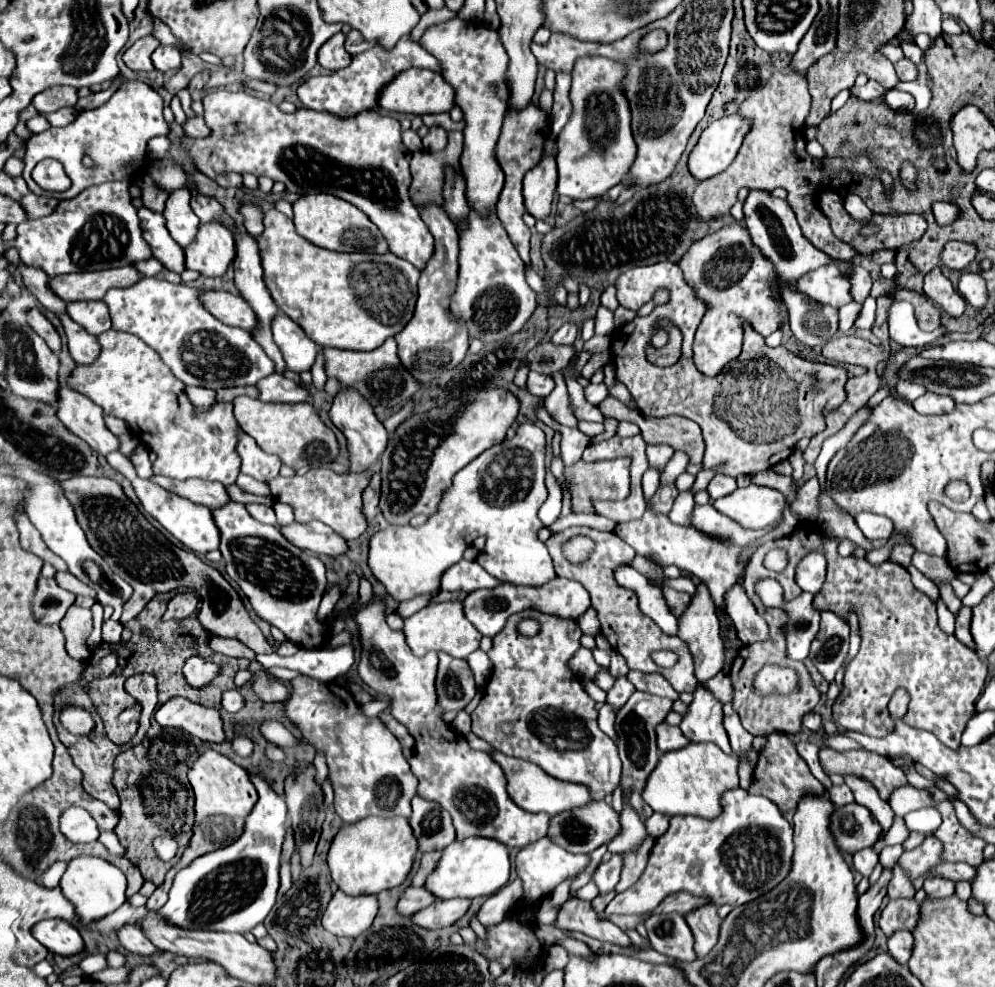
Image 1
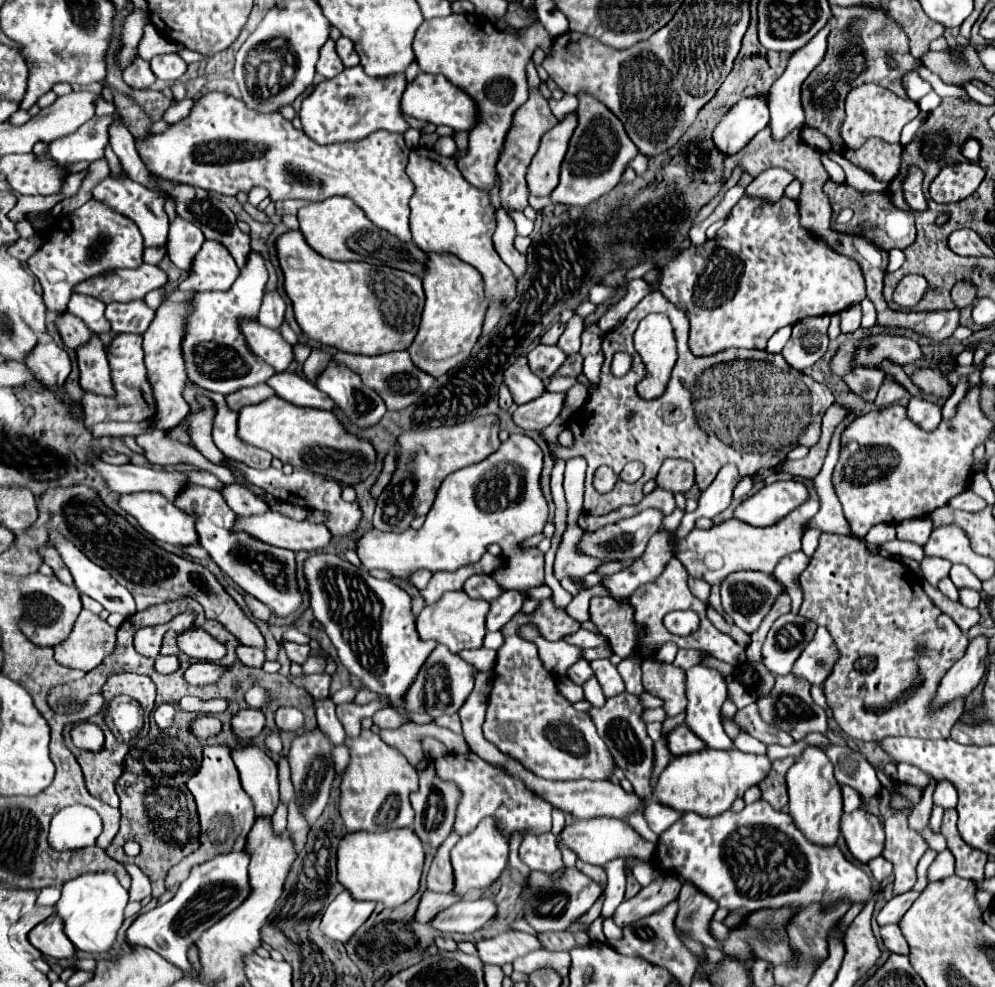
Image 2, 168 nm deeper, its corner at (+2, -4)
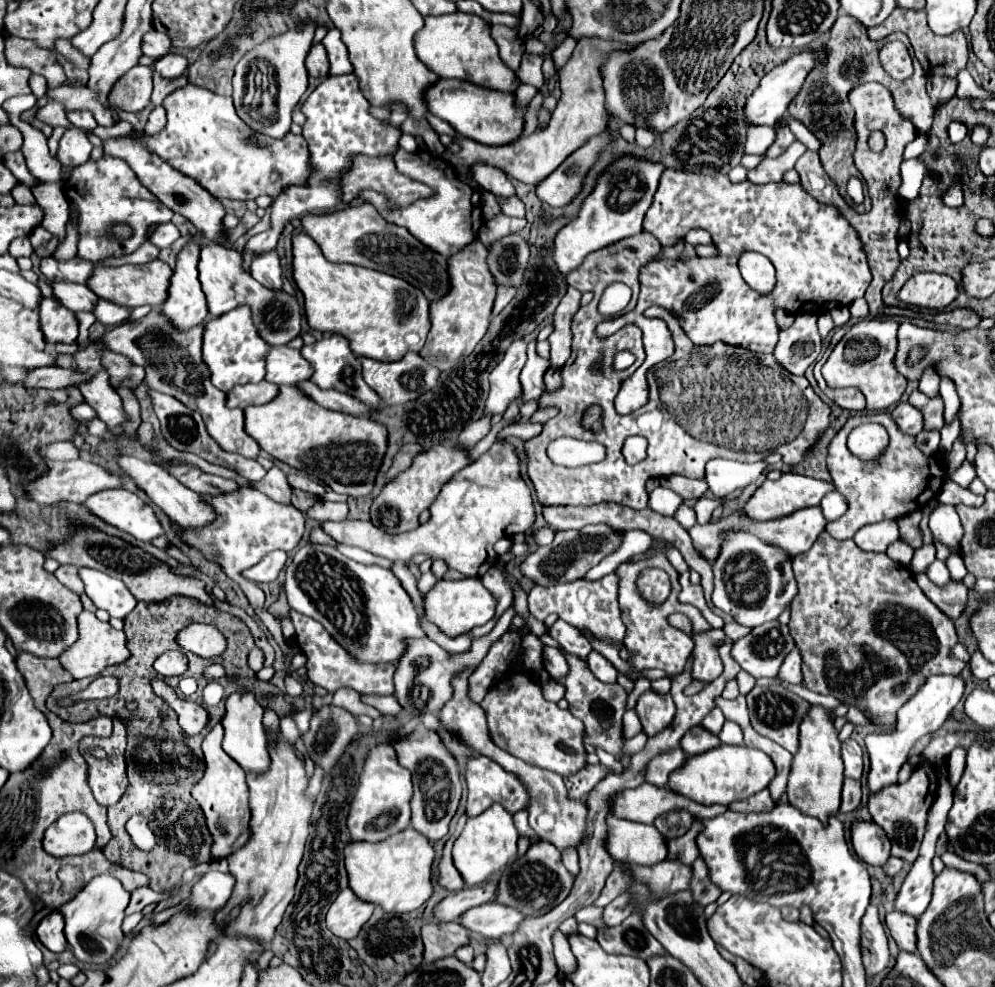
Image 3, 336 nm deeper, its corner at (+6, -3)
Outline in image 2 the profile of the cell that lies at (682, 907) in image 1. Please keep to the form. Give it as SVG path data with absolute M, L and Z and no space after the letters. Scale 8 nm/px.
M662 873L654 883L650 883L648 887L642 887L632 899L624 899L618 905L618 909L612 915L614 923L618 927L624 927L628 923L634 923L634 919L642 919L658 911L658 907L678 897L680 887L682 887L682 881L678 877Z

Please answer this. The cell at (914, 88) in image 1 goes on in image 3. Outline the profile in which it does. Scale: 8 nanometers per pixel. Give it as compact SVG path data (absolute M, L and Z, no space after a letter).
M918 134L917 137L906 146L903 160L921 156L926 151L927 146L926 136Z

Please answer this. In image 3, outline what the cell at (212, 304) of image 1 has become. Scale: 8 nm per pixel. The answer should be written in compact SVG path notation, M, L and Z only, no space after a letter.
M270 346L266 354L266 380L274 384L296 384L308 380L312 366L302 358L300 350L290 346Z

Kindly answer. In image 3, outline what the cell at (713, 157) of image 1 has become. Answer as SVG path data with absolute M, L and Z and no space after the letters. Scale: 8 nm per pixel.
M804 50L804 52L800 52L800 54L794 54L788 62L776 66L772 72L768 72L768 74L762 78L760 86L758 86L758 88L752 92L752 96L748 98L746 106L744 106L742 116L744 116L746 126L762 126L762 124L764 124L764 126L774 126L774 122L776 122L778 118L782 118L782 114L786 112L788 104L790 104L792 98L798 94L798 90L800 90L800 86L802 86L802 82L804 82L804 78L806 78L806 74L814 68L814 62L820 62L822 58L824 58L824 54L818 52L818 50Z

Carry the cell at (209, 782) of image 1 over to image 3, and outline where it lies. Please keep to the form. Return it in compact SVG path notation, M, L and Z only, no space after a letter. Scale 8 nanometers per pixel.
M216 724L202 742L202 752L206 760L206 770L202 780L192 788L194 800L200 804L206 826L214 838L212 842L212 858L228 858L242 842L248 840L248 822L250 822L250 808L248 808L248 786L246 774L240 766L222 750L222 724Z

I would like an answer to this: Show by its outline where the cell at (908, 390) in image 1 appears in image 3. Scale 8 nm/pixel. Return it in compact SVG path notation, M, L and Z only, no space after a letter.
M864 318L858 324L854 324L844 338L838 342L838 346L828 356L822 376L828 382L830 388L846 388L856 386L866 396L866 410L878 412L886 410L892 404L898 404L908 381L894 366L894 356L898 348L898 322L896 320L880 320L880 318Z

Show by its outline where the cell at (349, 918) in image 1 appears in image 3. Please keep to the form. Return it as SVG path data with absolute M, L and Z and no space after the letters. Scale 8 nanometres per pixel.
M346 888L338 892L336 900L330 904L326 914L326 926L334 936L342 940L350 940L368 922L372 910L374 904L356 898L356 894L350 888Z

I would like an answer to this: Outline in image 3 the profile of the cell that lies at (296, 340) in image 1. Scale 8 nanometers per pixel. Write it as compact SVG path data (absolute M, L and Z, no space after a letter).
M270 250L252 262L252 272L250 272L262 286L270 290L282 290L282 266L278 260L276 250Z

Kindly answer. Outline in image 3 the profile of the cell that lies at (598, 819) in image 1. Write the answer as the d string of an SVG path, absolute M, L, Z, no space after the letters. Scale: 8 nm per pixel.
M606 816L606 850L616 862L652 866L666 858L666 838L648 824Z

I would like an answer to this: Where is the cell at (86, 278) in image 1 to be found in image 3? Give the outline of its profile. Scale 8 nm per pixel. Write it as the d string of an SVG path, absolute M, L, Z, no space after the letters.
M152 260L152 262L140 264L140 266L136 266L136 264L124 264L124 266L116 266L116 268L96 266L86 284L98 298L114 302L118 306L128 306L128 308L136 308L142 304L160 306L168 298L170 276L172 276L172 270L166 262Z

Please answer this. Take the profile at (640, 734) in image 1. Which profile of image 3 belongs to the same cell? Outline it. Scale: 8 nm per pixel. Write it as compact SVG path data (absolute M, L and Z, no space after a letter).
M568 656L568 664L570 664L570 672L566 674L564 680L560 680L564 686L566 686L566 700L570 704L570 712L580 718L586 726L586 734L584 734L584 742L586 744L592 744L592 746L598 746L602 750L606 750L608 754L614 754L614 756L620 756L620 762L622 766L630 766L630 756L622 754L622 748L624 748L624 722L622 722L622 716L626 712L626 694L624 694L624 688L618 686L618 684L602 684L594 678L594 674L588 670L588 666L576 658L576 656Z

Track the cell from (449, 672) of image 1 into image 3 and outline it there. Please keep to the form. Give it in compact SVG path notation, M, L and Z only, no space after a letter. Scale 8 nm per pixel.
M510 606L500 616L500 620L492 628L492 632L488 632L486 636L480 636L480 638L472 636L472 648L466 654L446 654L446 650L442 650L430 638L408 640L408 650L400 658L398 668L396 668L396 674L394 674L394 688L396 688L398 704L406 712L410 712L412 716L416 716L416 714L436 714L436 710L442 710L442 706L454 694L454 688L452 688L454 674L456 672L462 672L462 670L468 670L468 668L476 668L484 660L484 656L488 654L492 642L496 642L510 628L510 622L512 622L514 616L516 616L516 608Z

